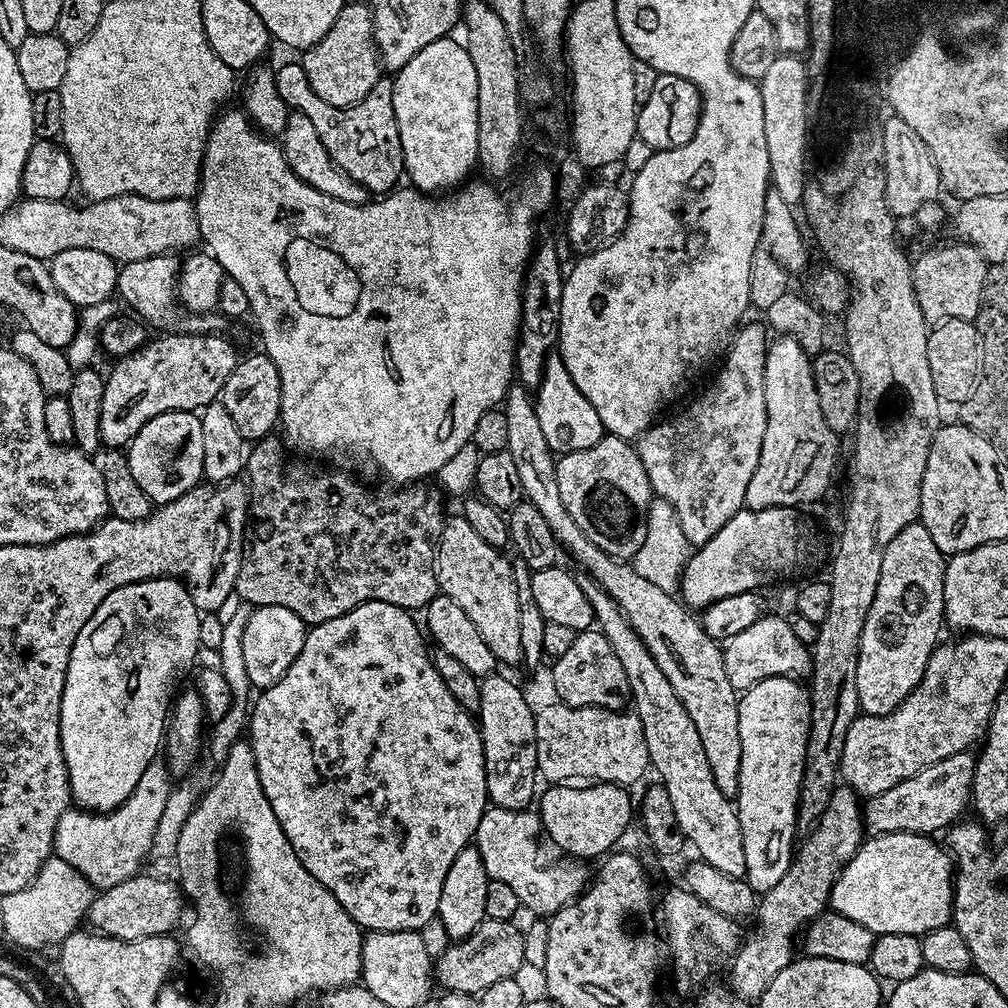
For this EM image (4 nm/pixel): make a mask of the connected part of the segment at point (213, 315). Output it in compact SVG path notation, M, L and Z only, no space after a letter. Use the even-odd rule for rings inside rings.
M175 255L155 256L142 258L138 262L130 262L120 268L120 277L116 283L116 292L119 299L129 304L135 315L145 325L160 328L156 330L179 330L181 332L215 332L225 331L225 317L216 312L201 312L186 314L177 295L176 282L180 278L181 261ZM121 296L121 297L120 297ZM140 316L141 317L140 317Z

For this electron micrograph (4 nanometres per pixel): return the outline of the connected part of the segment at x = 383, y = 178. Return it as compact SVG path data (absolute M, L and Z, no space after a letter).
M303 63L284 64L275 69L275 74L278 94L288 103L289 109L306 113L310 122L314 122L318 138L322 138L322 146L326 146L339 171L357 180L372 194L387 194L401 183L405 175L402 138L398 138L398 122L394 118L394 84L391 79L381 78L362 102L349 108L339 108L330 106L330 102L322 102L322 98L314 94Z

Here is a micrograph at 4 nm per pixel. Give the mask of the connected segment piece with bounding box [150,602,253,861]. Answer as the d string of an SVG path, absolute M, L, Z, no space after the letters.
M243 602L240 603L235 617L224 625L222 646L218 653L218 659L220 659L218 670L229 684L230 694L232 695L232 708L221 720L215 721L215 723L211 725L210 731L206 736L206 755L193 767L190 778L181 779L184 781L182 781L177 788L175 785L175 787L169 791L168 797L166 798L166 810L162 810L162 818L158 822L158 830L154 834L152 847L150 849L151 855L153 857L156 855L160 860L171 861L173 857L175 857L176 847L178 846L178 834L182 832L182 826L186 824L186 818L190 816L193 808L195 808L197 799L204 795L205 789L212 783L221 763L228 757L229 748L231 748L237 740L241 739L242 729L245 727L246 721L250 715L246 705L249 703L248 692L251 693L253 691L253 686L250 682L250 678L246 674L246 662L242 662L242 654L240 653L242 650L242 630L248 621L249 611L249 605Z

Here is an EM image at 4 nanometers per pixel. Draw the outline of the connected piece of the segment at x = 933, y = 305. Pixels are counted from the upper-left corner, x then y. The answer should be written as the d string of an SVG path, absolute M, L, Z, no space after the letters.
M955 242L932 248L912 260L912 281L918 306L929 325L935 326L944 320L973 321L979 304L979 292L984 289L990 267L984 255L972 244Z

